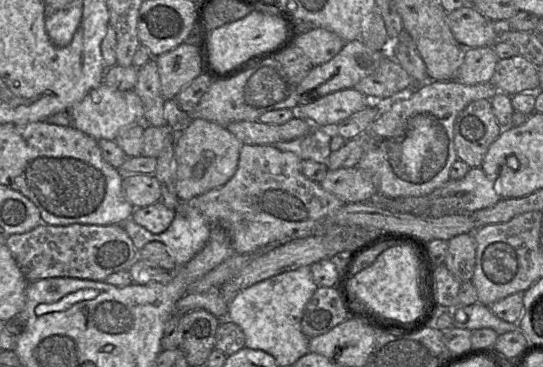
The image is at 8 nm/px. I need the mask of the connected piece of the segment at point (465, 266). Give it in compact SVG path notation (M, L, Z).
M473 233L456 235L448 240L444 264L461 283L471 281L476 262L476 242Z

